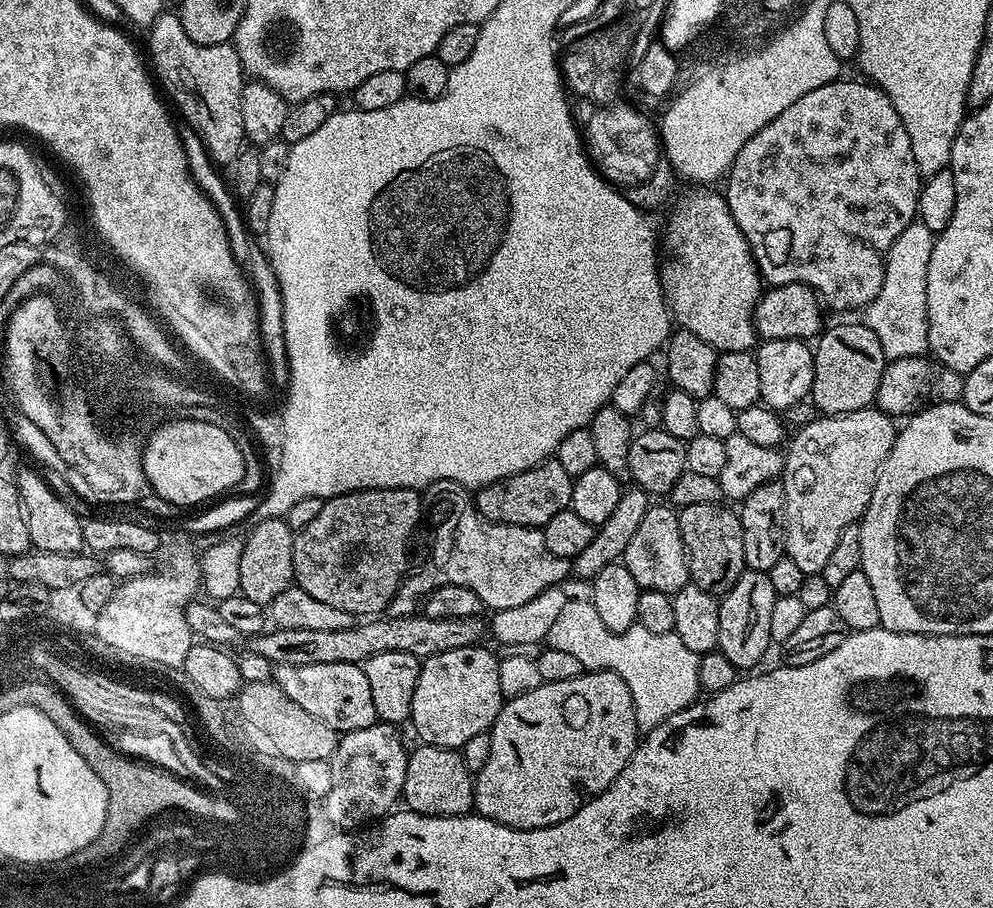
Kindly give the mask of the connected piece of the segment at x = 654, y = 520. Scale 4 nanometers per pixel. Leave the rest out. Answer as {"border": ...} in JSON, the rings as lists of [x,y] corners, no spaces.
{"border":[[[664,502],[649,506],[638,525],[638,530],[627,543],[622,557],[626,570],[630,570],[634,582],[642,590],[658,590],[674,594],[690,582],[688,574],[688,556],[684,552],[684,543],[680,533],[680,517],[675,507]]]}

